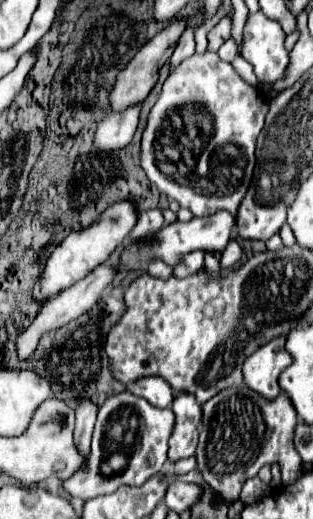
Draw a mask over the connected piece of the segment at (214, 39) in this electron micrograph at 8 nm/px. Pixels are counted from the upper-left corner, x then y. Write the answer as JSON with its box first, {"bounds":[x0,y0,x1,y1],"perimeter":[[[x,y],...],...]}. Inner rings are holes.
{"bounds":[208,16,232,52],"perimeter":[[[226,16],[208,32],[208,50],[218,52],[218,48],[230,38],[230,24],[232,24],[232,18]]]}

